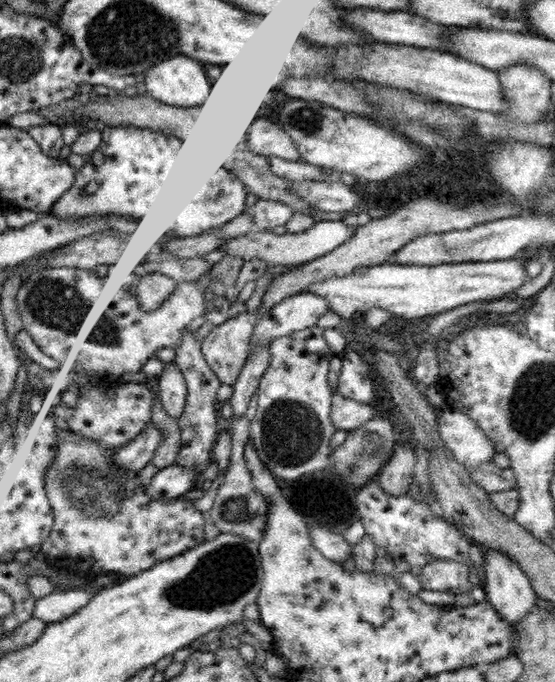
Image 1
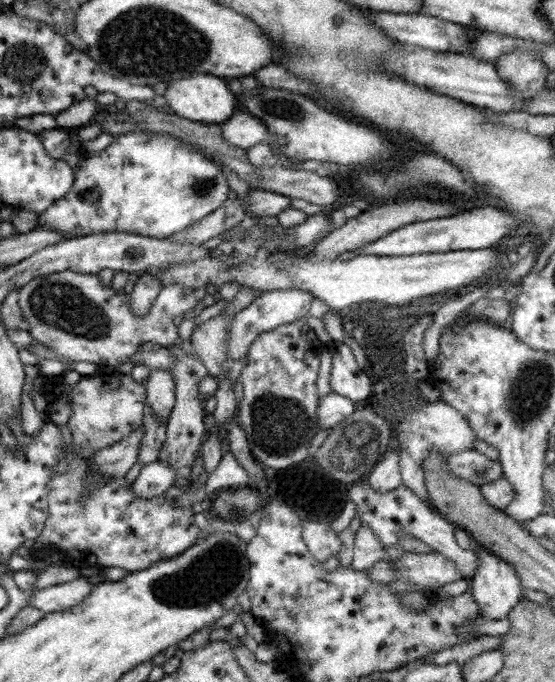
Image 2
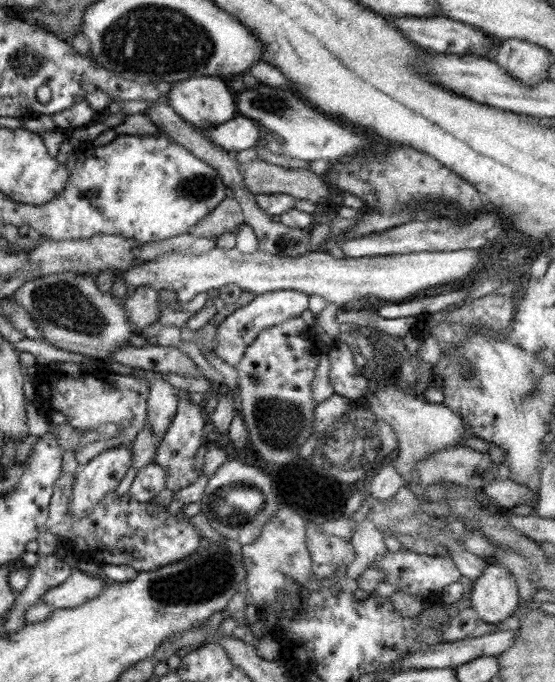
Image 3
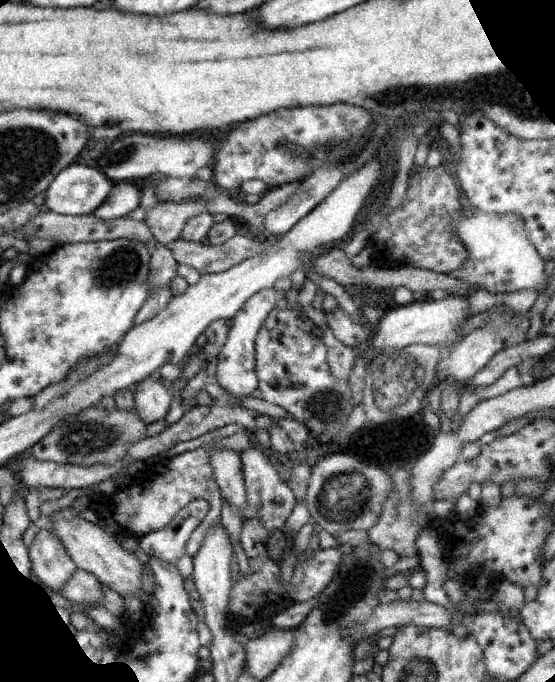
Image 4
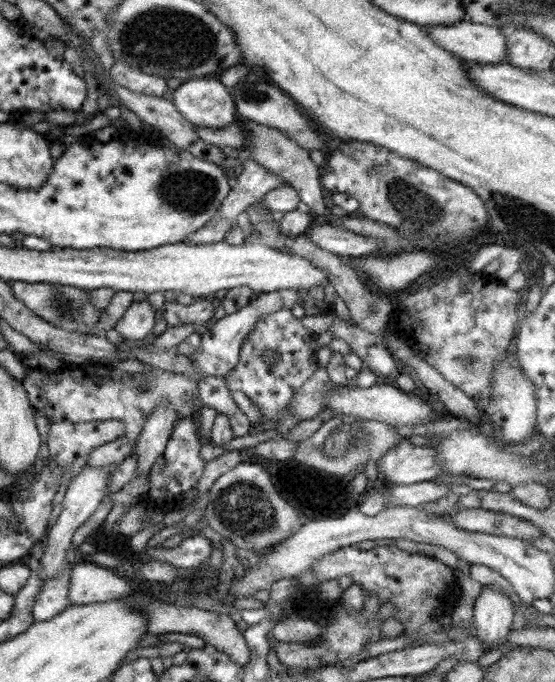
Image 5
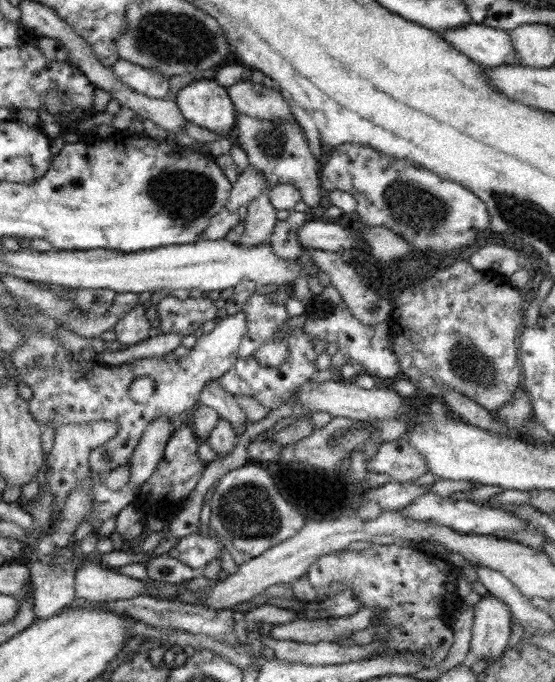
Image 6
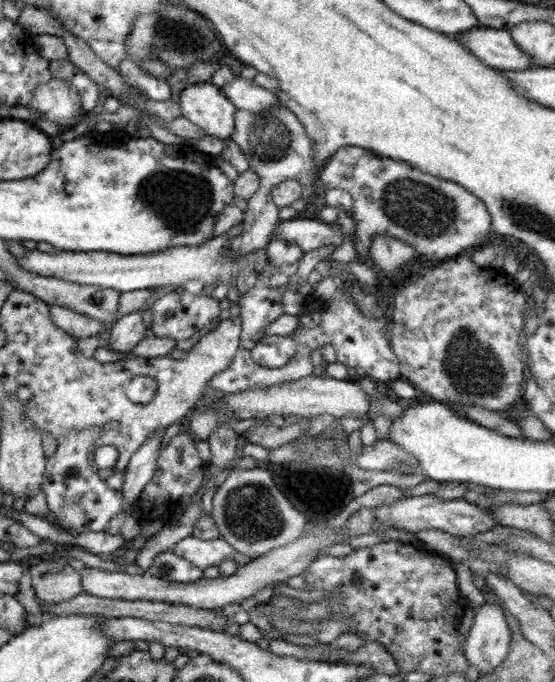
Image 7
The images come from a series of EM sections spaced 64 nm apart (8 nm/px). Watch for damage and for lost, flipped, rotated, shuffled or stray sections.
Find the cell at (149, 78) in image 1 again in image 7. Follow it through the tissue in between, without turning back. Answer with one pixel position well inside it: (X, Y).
(203, 104)

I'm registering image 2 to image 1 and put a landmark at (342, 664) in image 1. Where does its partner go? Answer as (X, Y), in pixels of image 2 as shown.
(321, 651)

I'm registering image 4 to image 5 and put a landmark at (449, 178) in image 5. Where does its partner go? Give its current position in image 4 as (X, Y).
(321, 108)

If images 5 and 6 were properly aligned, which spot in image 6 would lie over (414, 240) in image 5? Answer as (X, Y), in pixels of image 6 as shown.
(414, 240)

